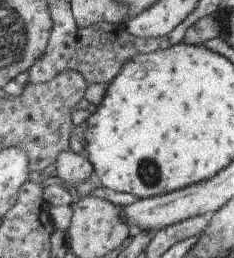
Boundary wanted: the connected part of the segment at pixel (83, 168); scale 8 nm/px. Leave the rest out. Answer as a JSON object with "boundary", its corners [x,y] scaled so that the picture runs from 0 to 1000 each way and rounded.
{"boundary":[[[265,589],[235,636],[231,667],[274,705],[274,721],[295,733],[321,733],[321,721],[363,698],[406,663],[402,632],[363,605],[329,589]]]}

